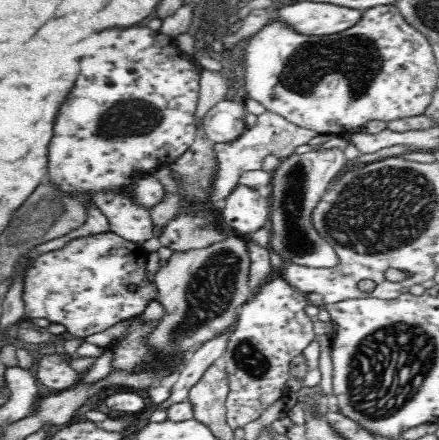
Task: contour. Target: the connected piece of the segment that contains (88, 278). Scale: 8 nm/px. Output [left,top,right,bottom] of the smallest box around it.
[22,231,158,338]

